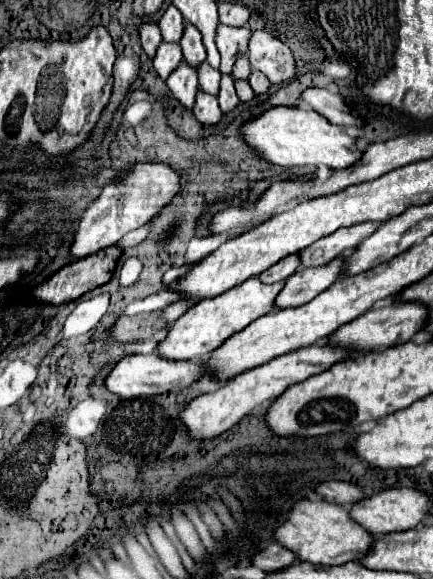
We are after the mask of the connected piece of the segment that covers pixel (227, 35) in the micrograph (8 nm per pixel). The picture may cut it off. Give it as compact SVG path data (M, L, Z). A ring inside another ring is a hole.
M218 24L218 36L216 36L216 46L222 54L222 64L220 72L230 72L234 66L234 60L240 54L246 54L250 38L250 28L248 26L226 26Z

